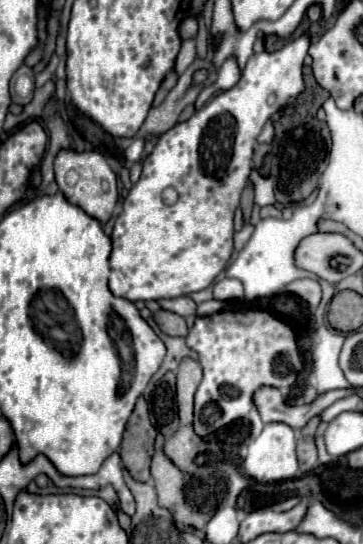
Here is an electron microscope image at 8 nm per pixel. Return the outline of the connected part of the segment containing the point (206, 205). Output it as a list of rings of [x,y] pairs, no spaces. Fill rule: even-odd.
[[[305,31],[285,47],[273,53],[253,55],[239,83],[213,97],[203,109],[199,109],[189,121],[175,125],[159,137],[151,155],[143,161],[143,173],[131,187],[123,201],[123,211],[113,225],[113,253],[111,253],[111,277],[109,289],[113,295],[129,301],[159,301],[197,293],[207,289],[215,277],[225,269],[233,253],[233,213],[239,207],[239,197],[249,181],[253,145],[271,115],[283,105],[293,103],[303,91],[303,59],[311,45],[311,37]],[[173,187],[179,193],[175,205],[165,205],[161,193]]]

